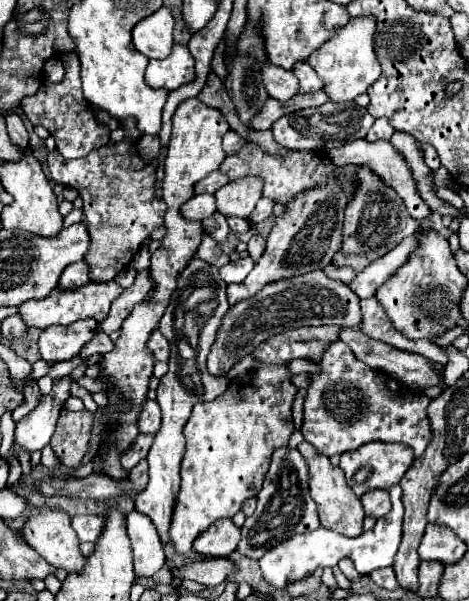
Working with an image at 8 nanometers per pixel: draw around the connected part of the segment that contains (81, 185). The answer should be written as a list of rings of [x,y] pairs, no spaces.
[[[123,123],[123,127],[127,139],[121,143],[99,147],[79,159],[65,159],[57,151],[47,157],[51,179],[63,187],[77,189],[83,199],[83,225],[91,239],[83,261],[89,265],[91,281],[97,283],[113,281],[117,273],[131,263],[151,231],[161,227],[165,215],[165,201],[155,193],[155,173],[159,163],[145,163],[135,147],[141,133],[133,123]]]

